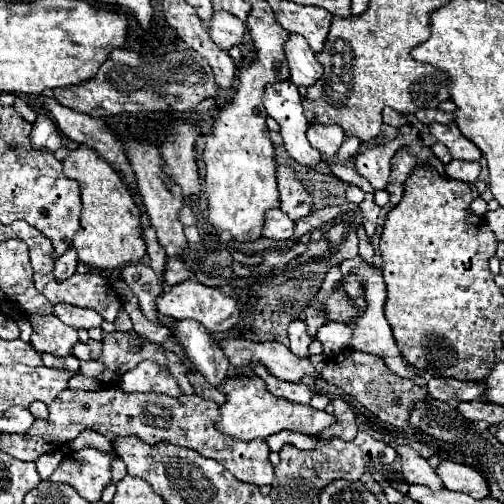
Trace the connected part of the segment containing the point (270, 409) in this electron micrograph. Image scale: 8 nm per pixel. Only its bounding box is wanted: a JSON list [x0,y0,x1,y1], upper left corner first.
[215,376,335,440]

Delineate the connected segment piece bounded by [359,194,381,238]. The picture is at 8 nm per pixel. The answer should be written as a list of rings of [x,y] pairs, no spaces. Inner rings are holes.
[[[365,194],[365,200],[359,204],[361,212],[363,212],[363,226],[365,226],[365,232],[369,238],[373,238],[375,230],[377,230],[377,218],[379,218],[379,212],[381,208],[375,204],[373,200],[373,194]]]

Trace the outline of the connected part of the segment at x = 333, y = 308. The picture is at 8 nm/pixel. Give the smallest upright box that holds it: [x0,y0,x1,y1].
[327,290,359,324]

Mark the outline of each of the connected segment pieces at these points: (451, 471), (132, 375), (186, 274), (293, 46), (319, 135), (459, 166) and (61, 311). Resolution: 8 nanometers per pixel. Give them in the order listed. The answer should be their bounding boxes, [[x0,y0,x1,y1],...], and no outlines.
[[435,460,489,498],[119,360,183,396],[165,258,195,286],[285,32,323,86],[307,124,343,160],[445,160,479,184],[55,304,103,328]]

